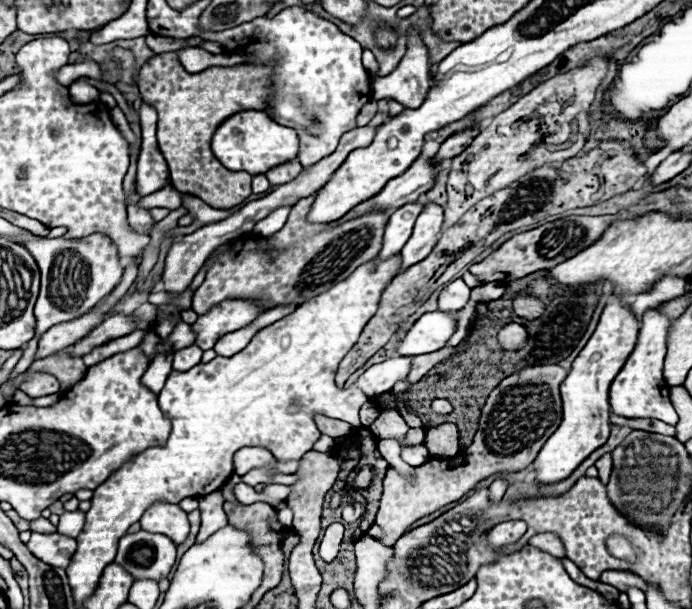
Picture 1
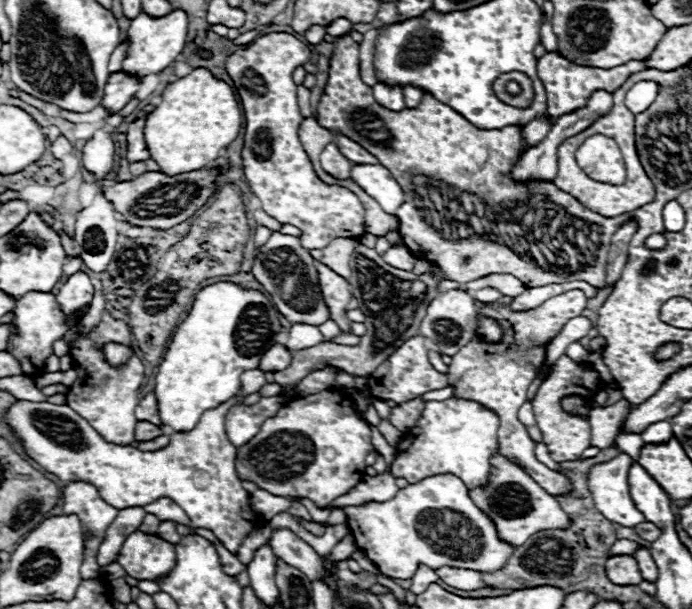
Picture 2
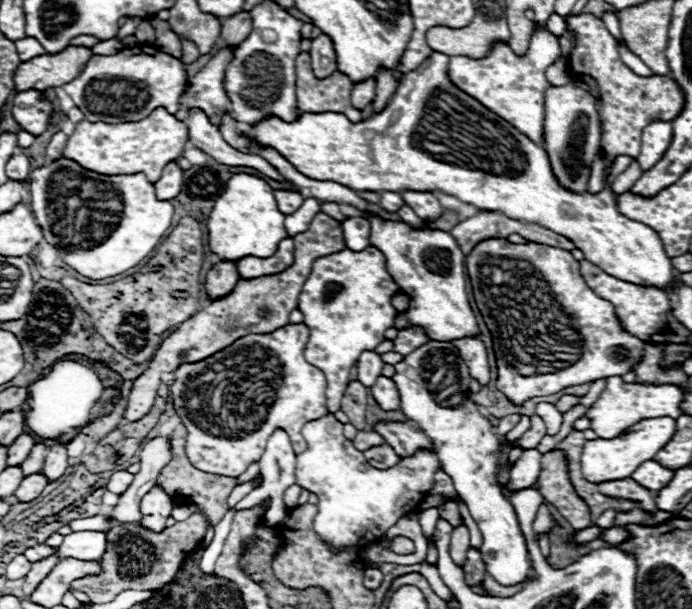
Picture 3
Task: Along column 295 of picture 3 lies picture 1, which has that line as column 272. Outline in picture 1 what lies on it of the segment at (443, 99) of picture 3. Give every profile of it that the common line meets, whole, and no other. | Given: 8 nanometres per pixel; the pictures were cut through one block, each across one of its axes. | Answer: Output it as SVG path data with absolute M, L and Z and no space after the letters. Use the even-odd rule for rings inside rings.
M244 110L232 114L216 128L212 136L212 152L232 172L250 172L252 176L258 172L266 174L274 164L280 164L282 160L296 160L298 134L288 126L276 124L260 110Z

